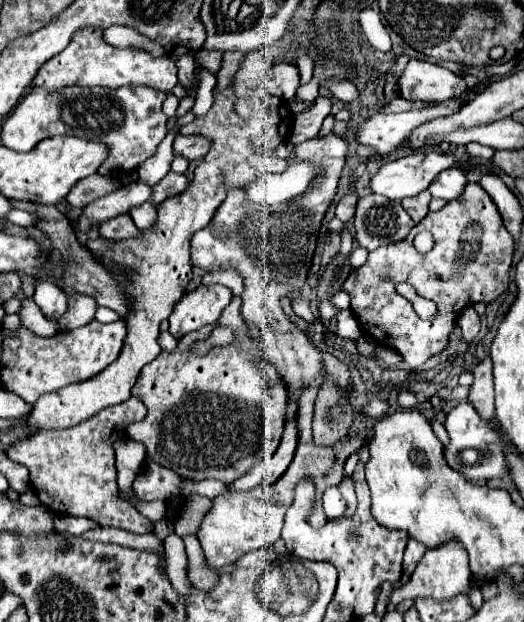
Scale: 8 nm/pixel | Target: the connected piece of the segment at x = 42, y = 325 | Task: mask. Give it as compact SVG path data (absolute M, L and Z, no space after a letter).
M33 299L21 301L19 317L21 317L21 325L37 337L51 337L59 331L59 323L51 323L49 319L45 319L43 313L39 311L39 307L33 303Z

